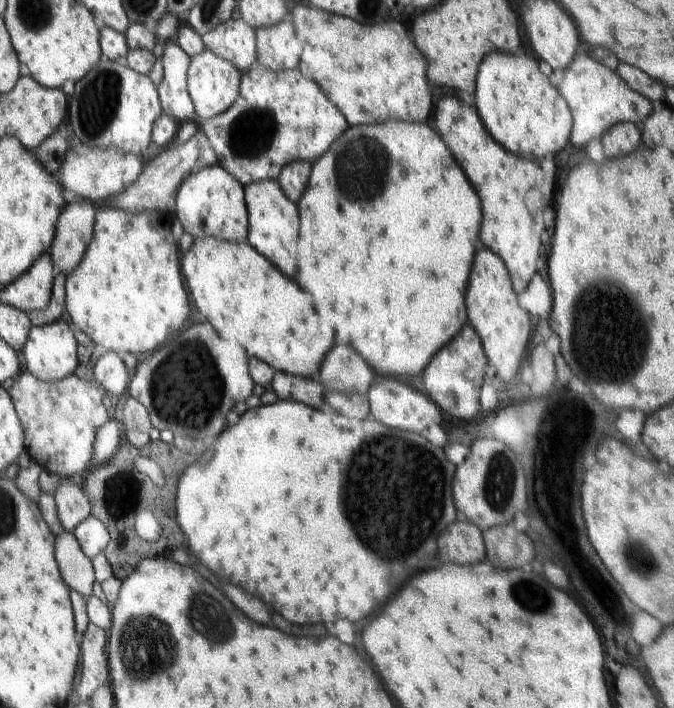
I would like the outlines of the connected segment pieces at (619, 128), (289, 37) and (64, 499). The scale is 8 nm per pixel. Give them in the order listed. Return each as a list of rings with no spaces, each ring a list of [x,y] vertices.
[[[618,122],[601,136],[605,156],[614,158],[620,154],[630,154],[642,143],[641,129],[630,122]]]
[[[288,18],[280,24],[256,31],[256,63],[268,70],[298,68],[302,44],[294,32],[294,24]]]
[[[62,480],[53,497],[58,518],[66,532],[73,533],[80,522],[92,515],[92,506],[85,492],[70,480]]]

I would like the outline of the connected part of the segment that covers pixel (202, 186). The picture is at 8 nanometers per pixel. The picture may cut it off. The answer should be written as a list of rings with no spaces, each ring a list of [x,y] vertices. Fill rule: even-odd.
[[[218,164],[195,171],[179,186],[174,215],[184,232],[194,239],[212,237],[228,242],[247,242],[249,222],[244,187]]]

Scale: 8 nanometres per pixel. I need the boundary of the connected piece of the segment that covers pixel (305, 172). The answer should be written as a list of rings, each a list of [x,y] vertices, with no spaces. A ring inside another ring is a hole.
[[[306,161],[291,162],[280,170],[277,181],[290,202],[298,204],[298,200],[308,186],[311,170],[312,163]]]

